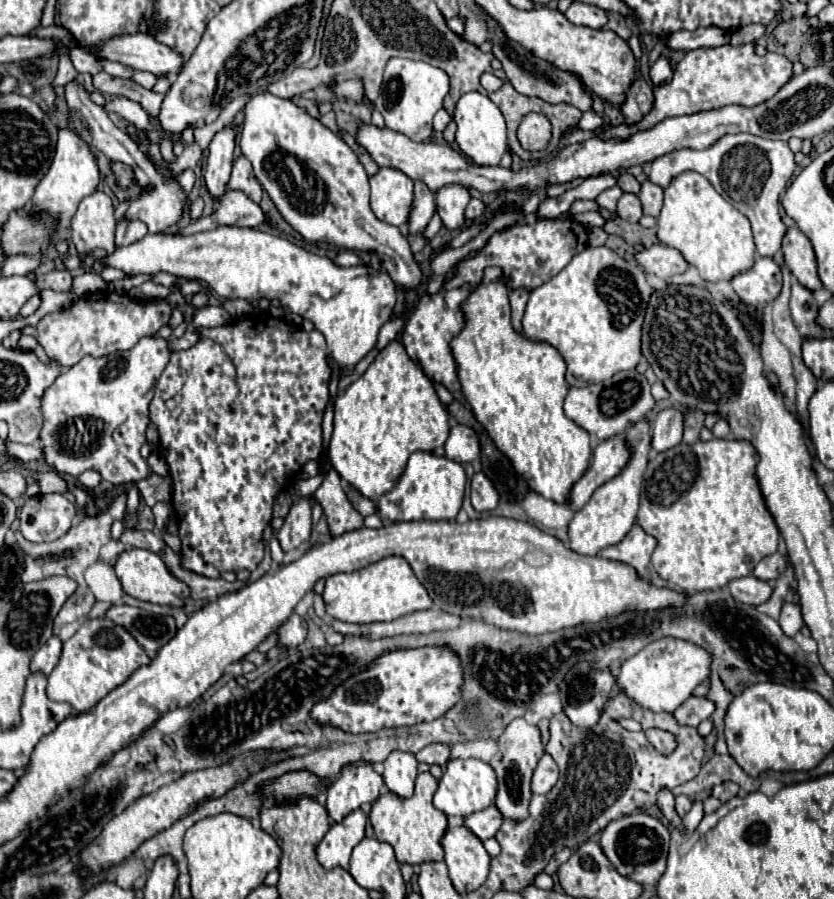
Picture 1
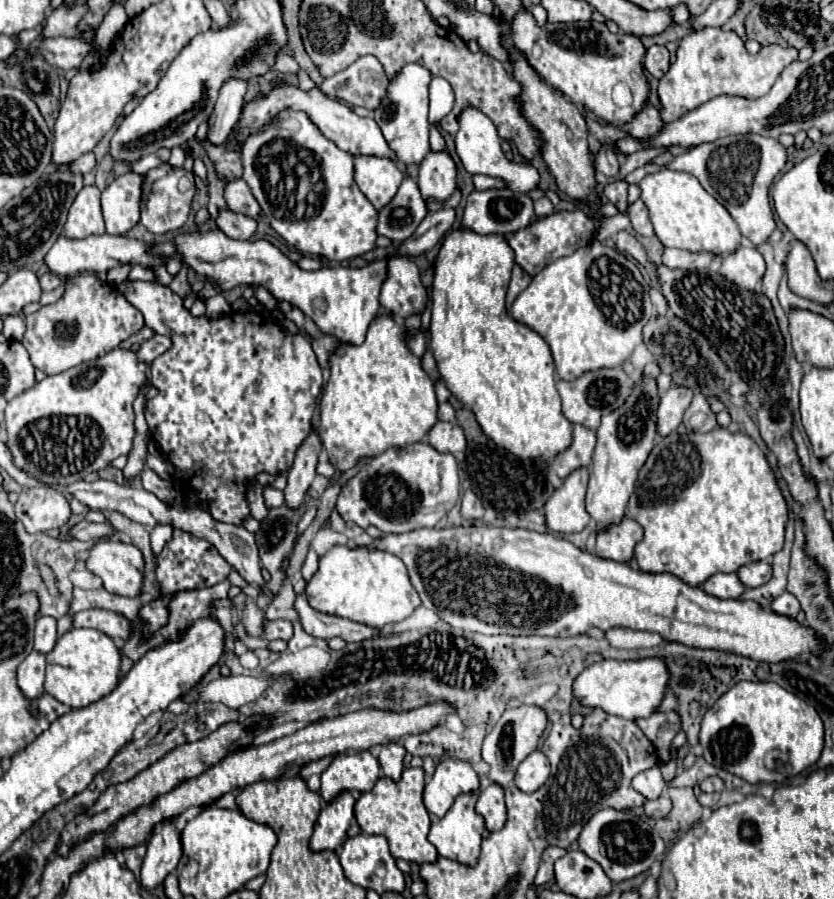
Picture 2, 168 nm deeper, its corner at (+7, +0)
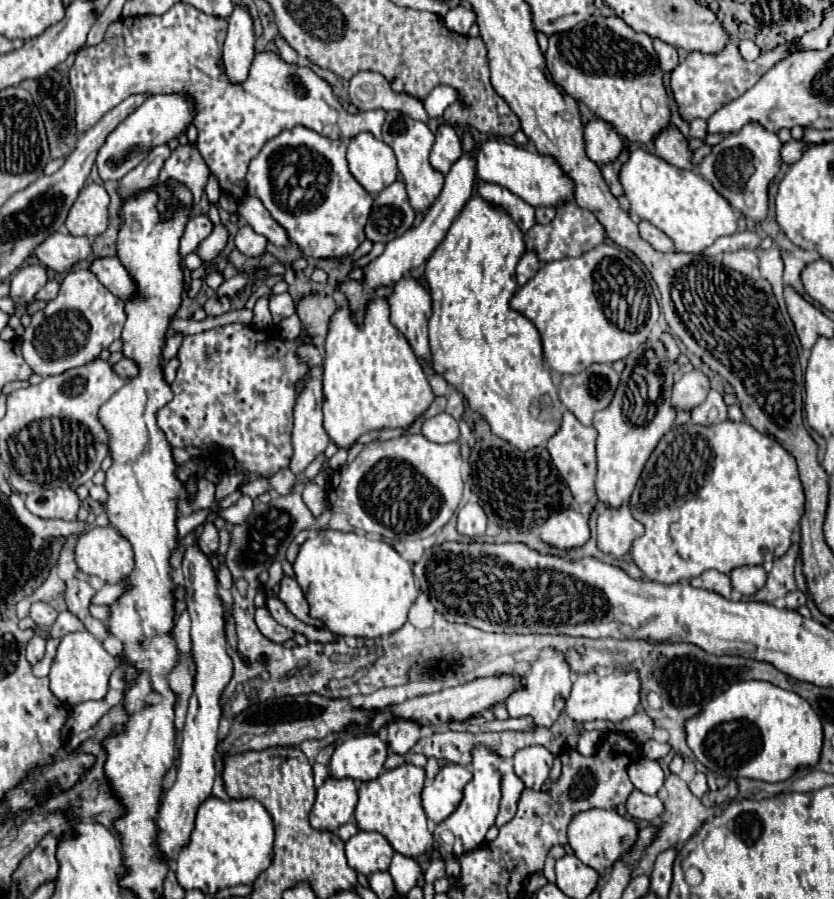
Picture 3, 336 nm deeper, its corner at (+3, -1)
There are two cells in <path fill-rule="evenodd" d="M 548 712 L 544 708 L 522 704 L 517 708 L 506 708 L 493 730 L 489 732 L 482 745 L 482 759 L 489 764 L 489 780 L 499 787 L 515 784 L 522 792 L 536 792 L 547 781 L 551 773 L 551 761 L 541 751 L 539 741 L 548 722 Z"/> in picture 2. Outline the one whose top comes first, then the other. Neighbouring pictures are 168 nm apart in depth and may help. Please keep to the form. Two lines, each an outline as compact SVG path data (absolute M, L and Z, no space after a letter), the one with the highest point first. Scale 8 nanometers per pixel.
M522 704L517 708L506 708L504 714L493 730L489 732L482 745L482 759L489 764L490 770L487 774L489 780L499 785L499 787L509 787L513 783L516 769L522 760L529 756L530 752L539 748L539 741L545 731L548 722L548 712L544 708Z
M540 748L530 752L515 772L513 784L522 792L536 792L547 781L551 773L551 761Z

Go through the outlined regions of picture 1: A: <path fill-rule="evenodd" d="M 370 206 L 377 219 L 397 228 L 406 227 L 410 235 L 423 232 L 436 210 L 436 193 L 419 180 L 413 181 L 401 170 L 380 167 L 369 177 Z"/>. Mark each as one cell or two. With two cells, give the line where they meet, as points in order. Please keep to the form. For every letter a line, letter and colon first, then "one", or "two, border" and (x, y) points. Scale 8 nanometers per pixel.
A: two, border (414, 181), (412, 207), (405, 226)

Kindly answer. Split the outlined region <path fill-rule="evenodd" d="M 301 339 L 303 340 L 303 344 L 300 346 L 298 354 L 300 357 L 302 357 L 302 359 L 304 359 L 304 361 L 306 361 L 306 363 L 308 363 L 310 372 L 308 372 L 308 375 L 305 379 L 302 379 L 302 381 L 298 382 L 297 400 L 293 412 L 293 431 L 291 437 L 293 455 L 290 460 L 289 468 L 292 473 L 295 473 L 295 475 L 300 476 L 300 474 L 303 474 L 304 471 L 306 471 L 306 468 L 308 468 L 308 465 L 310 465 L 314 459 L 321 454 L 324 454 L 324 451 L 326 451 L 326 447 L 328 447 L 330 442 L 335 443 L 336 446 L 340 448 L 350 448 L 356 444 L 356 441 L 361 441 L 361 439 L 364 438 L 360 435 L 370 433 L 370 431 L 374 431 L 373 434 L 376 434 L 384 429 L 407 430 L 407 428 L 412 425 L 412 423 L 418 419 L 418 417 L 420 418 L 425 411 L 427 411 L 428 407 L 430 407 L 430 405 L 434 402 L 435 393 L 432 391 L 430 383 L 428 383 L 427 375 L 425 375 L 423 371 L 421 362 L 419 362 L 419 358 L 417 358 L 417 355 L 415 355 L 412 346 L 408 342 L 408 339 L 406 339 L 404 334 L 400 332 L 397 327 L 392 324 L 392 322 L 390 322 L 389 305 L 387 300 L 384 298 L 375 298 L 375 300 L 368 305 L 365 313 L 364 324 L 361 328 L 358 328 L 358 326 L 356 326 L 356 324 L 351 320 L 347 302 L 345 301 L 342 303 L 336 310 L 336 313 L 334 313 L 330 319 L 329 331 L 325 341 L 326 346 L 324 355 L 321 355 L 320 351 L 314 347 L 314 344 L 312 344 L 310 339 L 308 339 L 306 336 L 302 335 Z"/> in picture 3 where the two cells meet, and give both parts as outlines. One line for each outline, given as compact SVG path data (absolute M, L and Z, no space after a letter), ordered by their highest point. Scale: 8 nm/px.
M375 298L366 309L365 319L363 327L358 328L355 323L351 320L350 311L345 301L340 305L340 307L336 310L336 313L332 315L329 323L329 331L326 336L325 341L325 354L323 355L322 368L323 368L323 427L327 433L328 438L332 443L335 443L338 447L350 448L356 444L356 441L361 441L362 438L360 435L364 435L364 433L370 433L370 431L374 431L373 434L379 433L384 429L404 429L412 425L420 418L425 411L427 411L428 407L434 402L435 393L432 391L432 387L430 383L428 383L427 375L425 375L423 371L423 367L421 366L421 362L419 362L419 358L415 355L412 346L408 342L408 339L404 336L402 332L400 332L396 326L390 322L390 310L389 305L386 299L384 298Z
M301 336L303 344L300 346L298 354L310 368L310 372L305 379L298 382L297 385L297 400L293 412L293 431L291 437L291 444L293 447L293 455L290 460L290 471L295 475L300 476L306 471L308 465L314 461L318 456L324 454L326 447L331 442L323 427L323 355L314 347L310 339L306 336Z

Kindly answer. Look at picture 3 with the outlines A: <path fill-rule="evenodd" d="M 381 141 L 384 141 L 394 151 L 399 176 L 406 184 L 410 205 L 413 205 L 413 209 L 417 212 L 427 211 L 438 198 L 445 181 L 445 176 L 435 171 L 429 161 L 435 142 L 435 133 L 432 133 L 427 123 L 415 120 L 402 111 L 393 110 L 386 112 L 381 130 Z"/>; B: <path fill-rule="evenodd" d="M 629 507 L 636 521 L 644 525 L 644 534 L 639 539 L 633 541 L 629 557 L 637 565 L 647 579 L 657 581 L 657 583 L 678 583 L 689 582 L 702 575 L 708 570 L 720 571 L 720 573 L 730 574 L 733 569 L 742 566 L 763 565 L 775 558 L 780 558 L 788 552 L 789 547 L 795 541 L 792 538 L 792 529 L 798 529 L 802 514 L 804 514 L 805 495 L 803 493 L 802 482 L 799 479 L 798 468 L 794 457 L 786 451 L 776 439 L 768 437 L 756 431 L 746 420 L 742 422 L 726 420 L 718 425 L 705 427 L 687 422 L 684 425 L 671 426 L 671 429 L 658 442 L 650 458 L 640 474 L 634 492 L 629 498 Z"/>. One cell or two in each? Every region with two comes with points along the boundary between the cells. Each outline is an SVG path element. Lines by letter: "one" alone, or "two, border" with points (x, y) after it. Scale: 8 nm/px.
A: one
B: one

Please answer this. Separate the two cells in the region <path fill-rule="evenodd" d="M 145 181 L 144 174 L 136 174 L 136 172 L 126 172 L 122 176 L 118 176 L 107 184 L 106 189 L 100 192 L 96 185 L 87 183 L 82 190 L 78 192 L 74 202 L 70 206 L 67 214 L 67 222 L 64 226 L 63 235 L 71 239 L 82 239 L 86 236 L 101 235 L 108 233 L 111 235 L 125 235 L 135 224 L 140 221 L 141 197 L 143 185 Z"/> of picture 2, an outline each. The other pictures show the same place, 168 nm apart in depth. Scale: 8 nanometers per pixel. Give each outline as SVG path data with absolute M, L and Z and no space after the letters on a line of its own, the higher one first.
M126 172L107 184L101 192L105 233L125 235L140 221L144 174Z
M87 183L70 206L63 235L71 239L82 239L104 233L101 192L96 185Z

